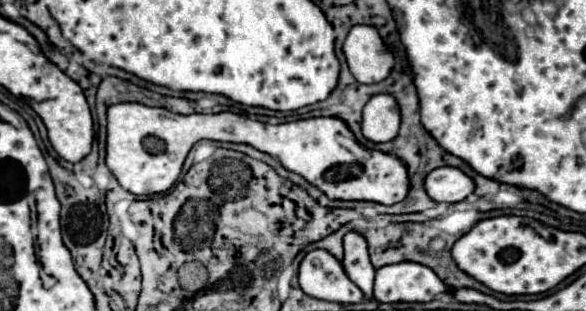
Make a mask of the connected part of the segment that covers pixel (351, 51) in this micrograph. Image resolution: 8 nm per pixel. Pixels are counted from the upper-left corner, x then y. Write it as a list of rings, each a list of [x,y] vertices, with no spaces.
[[[353,26],[343,42],[349,70],[361,84],[375,84],[391,72],[391,54],[383,50],[379,34],[371,26]]]

